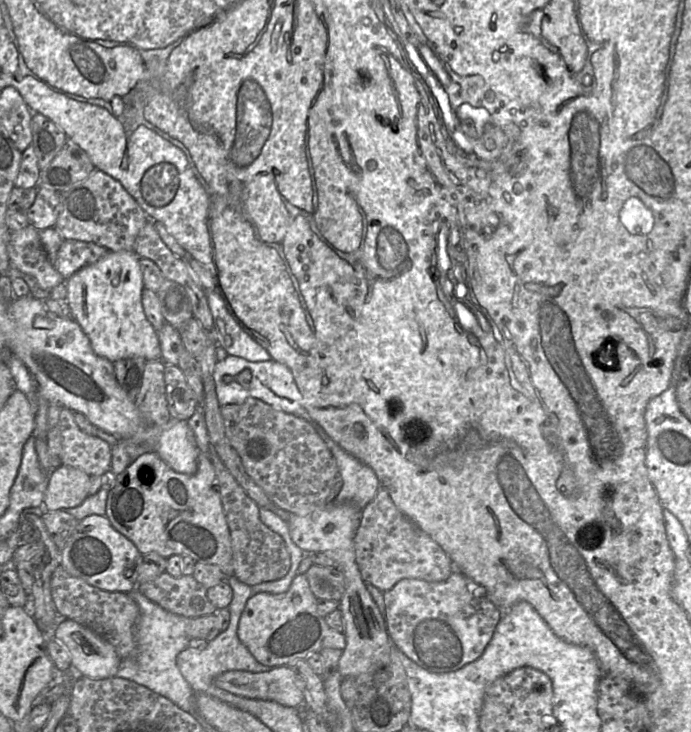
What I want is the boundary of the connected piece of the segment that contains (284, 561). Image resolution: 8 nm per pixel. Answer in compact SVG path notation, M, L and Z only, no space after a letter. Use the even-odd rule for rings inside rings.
M212 446L209 448L209 459L215 470L223 511L230 531L233 577L251 587L263 582L282 579L290 568L290 555L284 540L262 523L259 516L260 507L230 474Z

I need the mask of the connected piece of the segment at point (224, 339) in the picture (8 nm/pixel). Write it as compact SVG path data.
M217 290L205 291L208 305L213 318L213 328L209 335L212 335L214 342L221 345L229 355L243 357L248 361L266 361L271 356L261 345L259 345L235 320L220 293Z

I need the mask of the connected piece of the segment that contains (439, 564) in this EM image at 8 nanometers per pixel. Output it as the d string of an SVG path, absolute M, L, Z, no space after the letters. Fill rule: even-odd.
M380 489L375 498L362 508L354 549L362 579L383 593L403 579L443 582L455 570L445 551L397 508L385 489Z

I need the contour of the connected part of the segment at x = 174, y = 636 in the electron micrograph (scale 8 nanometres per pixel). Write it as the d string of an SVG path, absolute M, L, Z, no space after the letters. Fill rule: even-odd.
M137 589L128 594L140 610L136 627L136 649L132 656L121 660L115 676L143 685L171 700L182 710L197 716L196 693L182 676L176 661L178 654L188 647L187 626L190 618L163 609Z

